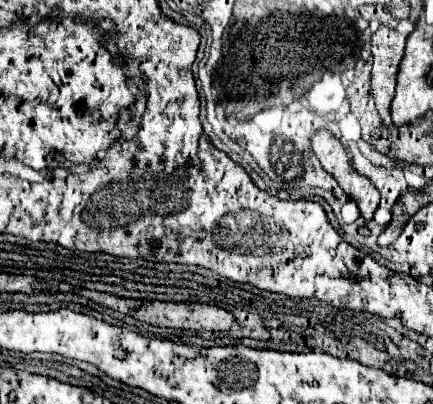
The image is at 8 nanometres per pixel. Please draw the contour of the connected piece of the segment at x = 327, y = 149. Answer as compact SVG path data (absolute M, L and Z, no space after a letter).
M321 128L313 138L311 138L313 152L317 154L319 162L323 168L339 182L339 186L357 202L361 216L371 220L377 206L379 206L379 190L375 184L361 176L353 164L347 158L347 152L341 144L339 138L335 138L329 130Z

